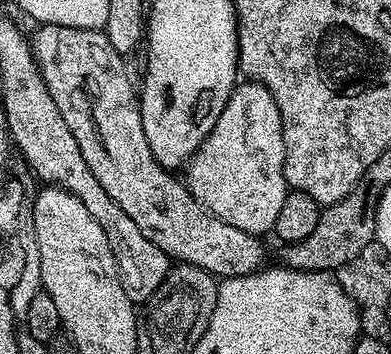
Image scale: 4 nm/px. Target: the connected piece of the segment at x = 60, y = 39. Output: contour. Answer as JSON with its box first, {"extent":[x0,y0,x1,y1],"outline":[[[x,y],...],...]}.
{"extent":[30,25,267,278],"outline":[[[39,25],[34,37],[30,38],[31,54],[39,68],[39,74],[45,79],[45,87],[49,95],[53,95],[53,103],[57,103],[57,111],[65,119],[69,131],[73,131],[73,139],[77,139],[77,147],[81,147],[81,155],[85,163],[89,163],[89,171],[97,178],[97,183],[105,187],[109,199],[137,223],[141,235],[149,239],[149,243],[157,243],[161,251],[165,251],[172,262],[201,267],[216,278],[240,277],[250,273],[258,273],[264,268],[267,253],[258,236],[241,231],[241,227],[232,227],[217,219],[187,190],[186,184],[179,181],[174,172],[159,166],[153,151],[149,151],[149,139],[145,139],[145,127],[141,127],[141,111],[137,85],[131,82],[127,74],[128,63],[125,57],[113,49],[103,31],[82,29],[81,27],[61,27],[60,25]]]}

